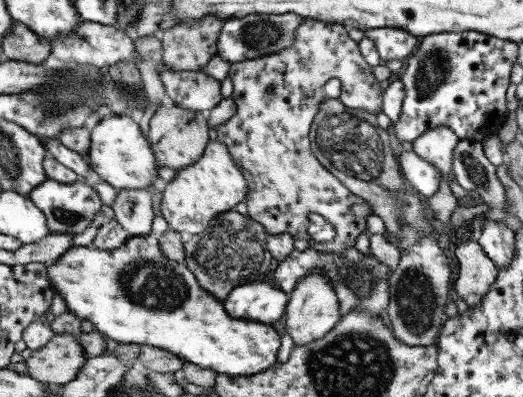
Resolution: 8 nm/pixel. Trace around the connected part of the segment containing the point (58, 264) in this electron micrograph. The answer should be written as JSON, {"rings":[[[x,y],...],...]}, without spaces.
{"rings":[[[146,233],[146,235],[140,236],[129,236],[120,247],[116,247],[116,249],[112,249],[112,251],[102,251],[100,248],[91,246],[68,247],[58,259],[54,259],[54,263],[50,263],[50,265],[46,264],[46,269],[51,287],[53,287],[55,293],[59,293],[63,298],[67,313],[74,315],[81,322],[88,321],[95,327],[98,333],[114,344],[134,343],[138,346],[156,347],[176,355],[178,359],[198,365],[198,367],[202,369],[210,369],[217,374],[226,374],[229,376],[251,376],[267,370],[270,366],[274,366],[278,363],[276,353],[280,341],[279,335],[275,332],[274,328],[264,323],[229,317],[227,312],[223,309],[222,300],[218,300],[216,297],[213,297],[212,294],[208,294],[206,291],[202,290],[200,285],[196,282],[195,277],[192,276],[192,273],[184,263],[172,261],[160,253],[156,235],[152,233]]]}

